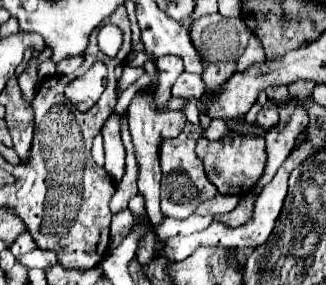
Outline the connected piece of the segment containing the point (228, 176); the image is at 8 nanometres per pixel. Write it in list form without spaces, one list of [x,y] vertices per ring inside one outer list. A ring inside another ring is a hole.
[[[229,133],[219,141],[209,141],[201,137],[197,141],[197,157],[203,161],[209,181],[225,195],[249,193],[253,185],[259,181],[259,177],[263,175],[263,167],[267,161],[263,137],[245,137],[237,133]]]

